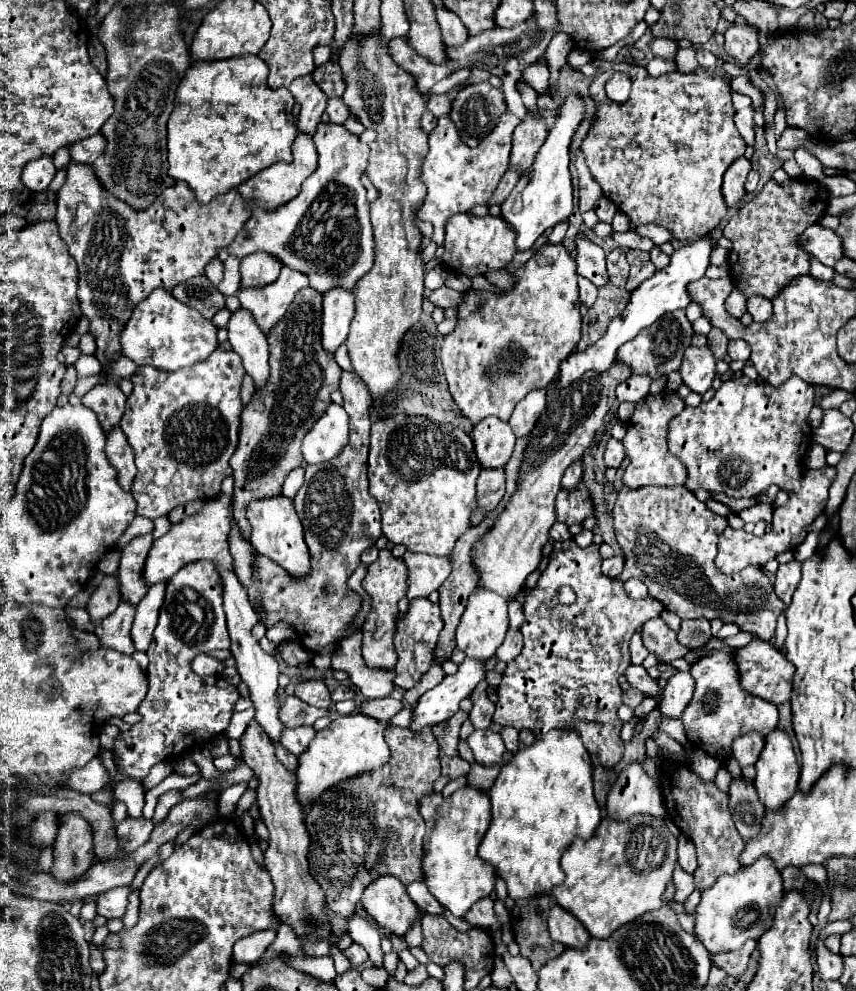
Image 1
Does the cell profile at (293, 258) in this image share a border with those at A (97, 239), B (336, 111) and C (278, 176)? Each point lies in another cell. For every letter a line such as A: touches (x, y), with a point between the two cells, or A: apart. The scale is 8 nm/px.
A: touches (244, 223)
B: touches (336, 123)
C: touches (301, 184)

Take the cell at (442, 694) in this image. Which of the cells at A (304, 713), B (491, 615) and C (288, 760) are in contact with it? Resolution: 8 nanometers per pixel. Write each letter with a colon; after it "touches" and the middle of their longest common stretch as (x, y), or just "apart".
A: apart
B: touches (477, 658)
C: apart

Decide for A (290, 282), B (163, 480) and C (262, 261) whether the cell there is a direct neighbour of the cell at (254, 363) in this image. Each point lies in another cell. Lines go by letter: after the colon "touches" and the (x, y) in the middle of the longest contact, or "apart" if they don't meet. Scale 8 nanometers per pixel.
A: touches (254, 319)
B: touches (240, 358)
C: apart

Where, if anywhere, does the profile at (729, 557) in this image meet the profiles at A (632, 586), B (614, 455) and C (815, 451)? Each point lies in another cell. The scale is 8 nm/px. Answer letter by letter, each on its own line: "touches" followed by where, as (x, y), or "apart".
A: apart
B: apart
C: touches (817, 468)

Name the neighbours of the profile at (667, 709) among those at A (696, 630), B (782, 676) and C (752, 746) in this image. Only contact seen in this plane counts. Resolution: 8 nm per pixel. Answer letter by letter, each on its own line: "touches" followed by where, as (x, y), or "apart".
A: apart
B: apart
C: apart

